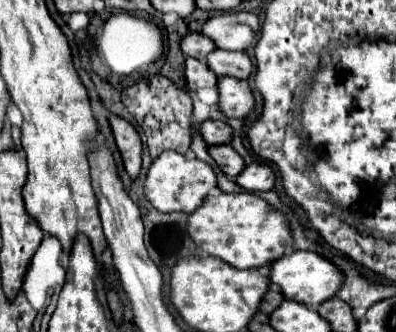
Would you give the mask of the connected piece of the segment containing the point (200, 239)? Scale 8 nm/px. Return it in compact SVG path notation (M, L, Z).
M218 192L206 196L202 206L190 214L186 232L198 250L216 256L240 270L266 266L268 262L282 258L292 248L292 234L282 212L272 210L262 198L252 192Z

